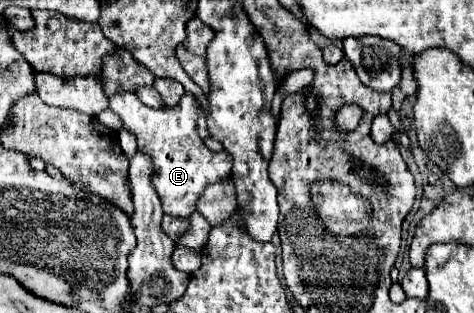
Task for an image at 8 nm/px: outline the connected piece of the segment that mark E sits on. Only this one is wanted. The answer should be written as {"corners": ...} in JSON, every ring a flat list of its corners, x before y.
{"corners":[[123,92,123,96,113,94,109,98,109,108,121,116,123,126,129,128,137,136,137,146,141,152,147,152,153,158,155,174,153,186,161,198,163,212,175,218,189,218,195,212,195,204,205,186,225,180,231,174,231,154,225,150,211,152,197,134,197,116,199,106,191,92,181,98,175,108,149,108,139,102,139,98,131,92]]}

